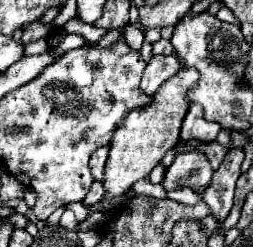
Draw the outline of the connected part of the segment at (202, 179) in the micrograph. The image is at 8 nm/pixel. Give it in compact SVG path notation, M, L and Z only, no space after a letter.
M181 152L175 156L173 164L165 170L165 178L161 186L169 190L191 188L195 192L203 192L209 186L213 176L213 168L203 152Z

